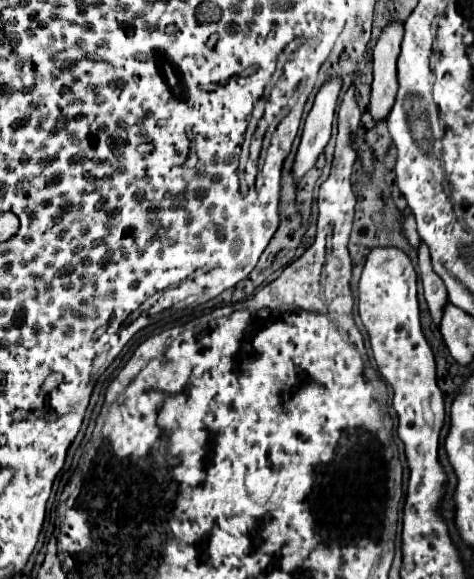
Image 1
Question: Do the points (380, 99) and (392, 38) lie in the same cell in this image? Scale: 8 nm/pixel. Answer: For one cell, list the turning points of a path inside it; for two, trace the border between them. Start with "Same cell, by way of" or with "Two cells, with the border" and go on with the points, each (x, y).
Same cell, by way of (386, 46)

